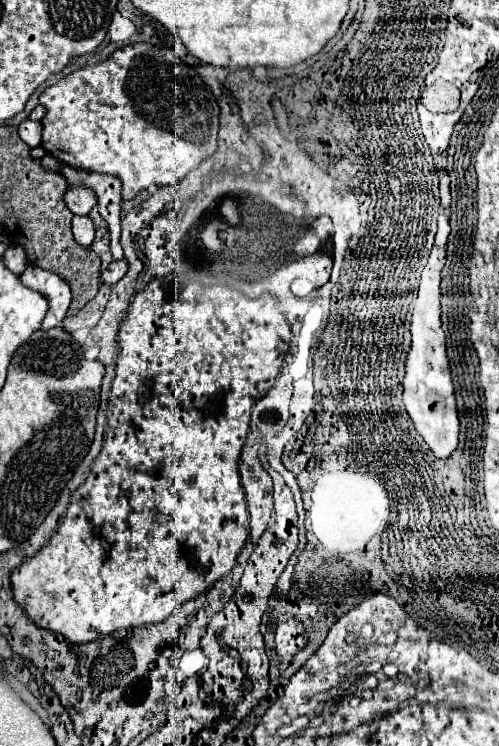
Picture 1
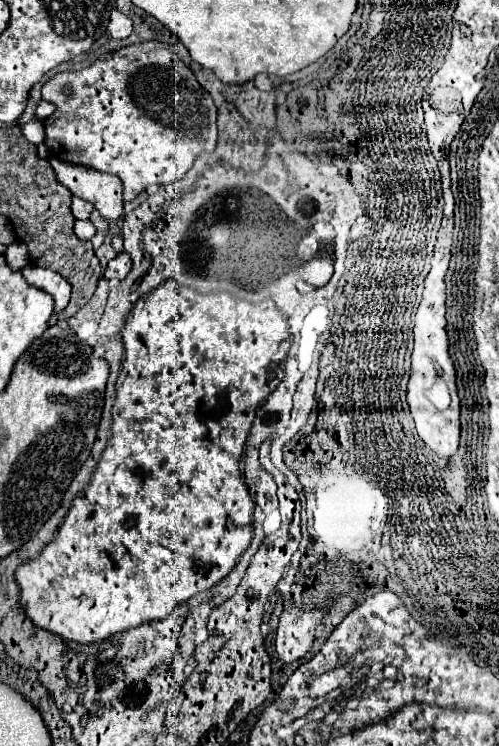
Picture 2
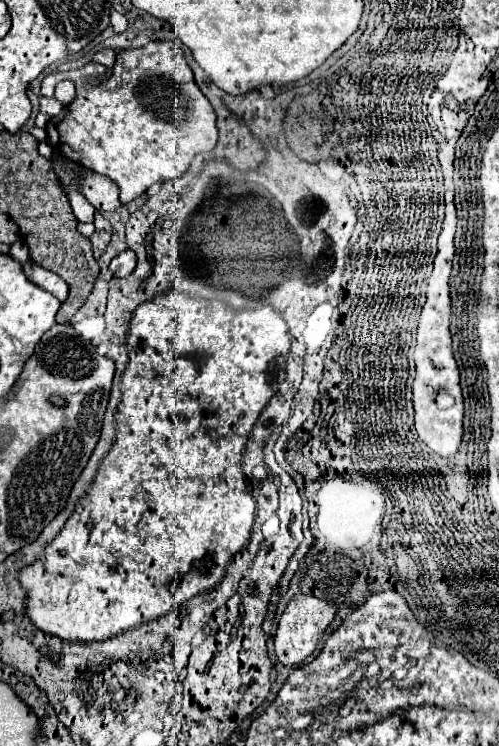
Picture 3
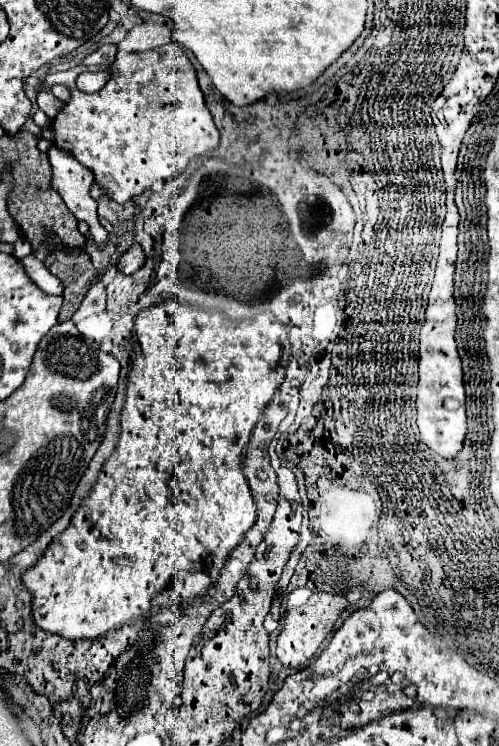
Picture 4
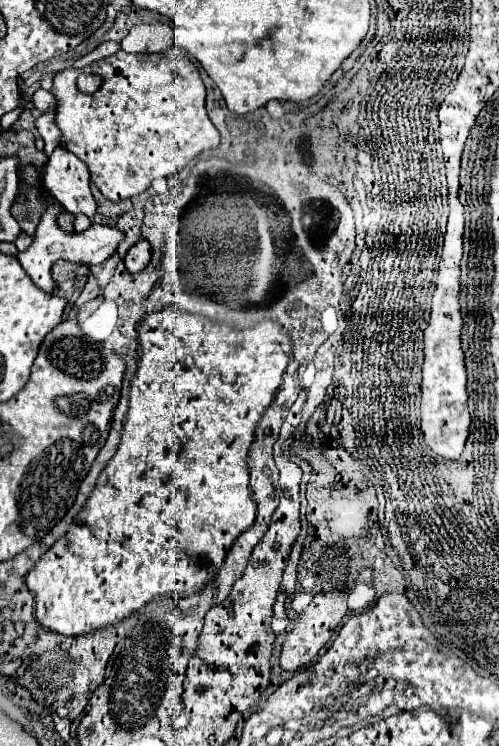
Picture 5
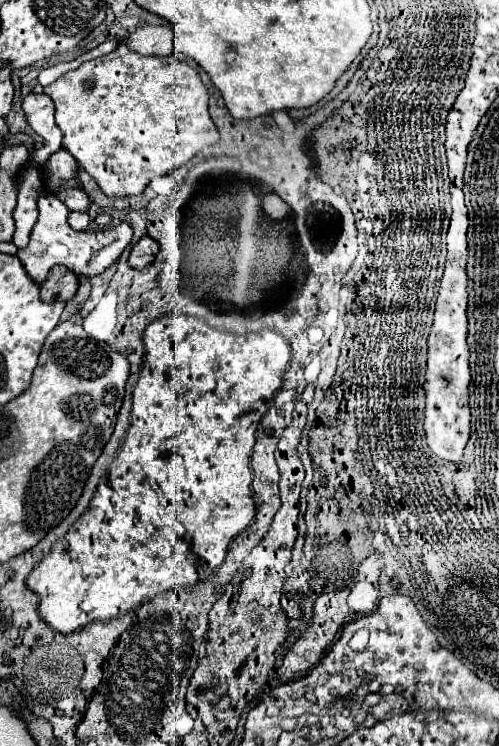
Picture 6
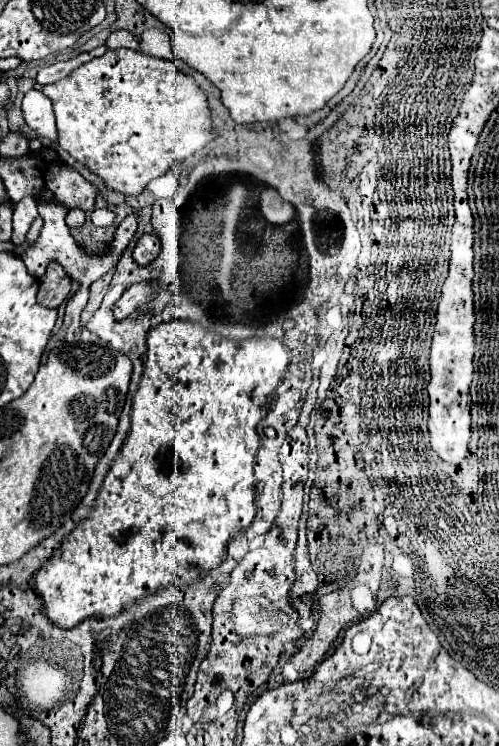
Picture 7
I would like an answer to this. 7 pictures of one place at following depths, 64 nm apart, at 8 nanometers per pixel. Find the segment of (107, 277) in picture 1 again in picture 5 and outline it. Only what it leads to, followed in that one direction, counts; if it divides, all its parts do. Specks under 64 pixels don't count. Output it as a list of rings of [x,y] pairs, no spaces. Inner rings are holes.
[[[140,240],[128,250],[128,254],[124,258],[124,264],[126,264],[128,272],[138,272],[138,270],[144,270],[148,266],[150,258],[152,258],[150,244],[146,244],[146,240]]]

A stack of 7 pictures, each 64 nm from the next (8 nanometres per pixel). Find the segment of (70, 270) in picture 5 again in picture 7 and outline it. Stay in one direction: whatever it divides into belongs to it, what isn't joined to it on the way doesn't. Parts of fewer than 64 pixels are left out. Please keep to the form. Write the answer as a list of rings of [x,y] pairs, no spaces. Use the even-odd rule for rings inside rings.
[[[46,270],[40,280],[38,302],[46,308],[58,308],[70,294],[70,278],[64,270]]]

